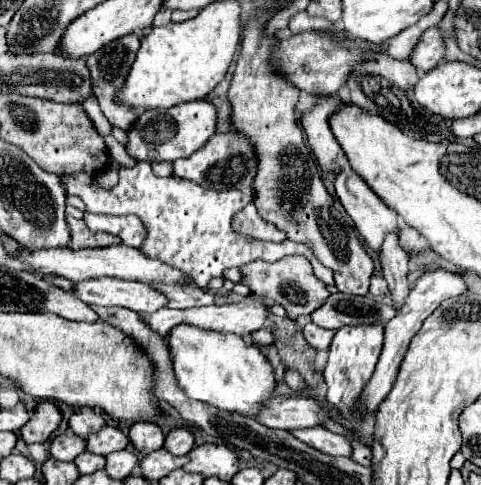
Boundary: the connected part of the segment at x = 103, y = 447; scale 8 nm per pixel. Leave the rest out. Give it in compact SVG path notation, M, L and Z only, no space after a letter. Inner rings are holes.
M102 427L98 433L88 437L88 451L98 455L108 455L114 451L122 451L128 447L128 437L116 427Z

